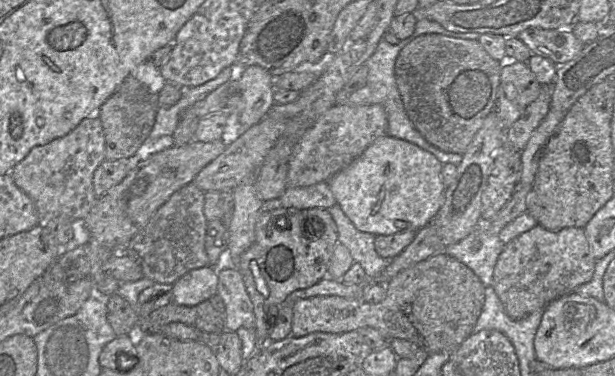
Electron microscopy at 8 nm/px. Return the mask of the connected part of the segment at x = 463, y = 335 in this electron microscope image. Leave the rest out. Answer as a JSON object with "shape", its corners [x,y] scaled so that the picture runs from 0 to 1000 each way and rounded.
{"shape":[[[715,673],[650,721],[628,755],[628,787],[616,806],[553,787],[514,787],[475,806],[473,894],[507,883],[559,886],[605,870],[629,902],[657,902],[696,941],[737,939],[769,886],[784,827],[790,761],[743,689]]]}

